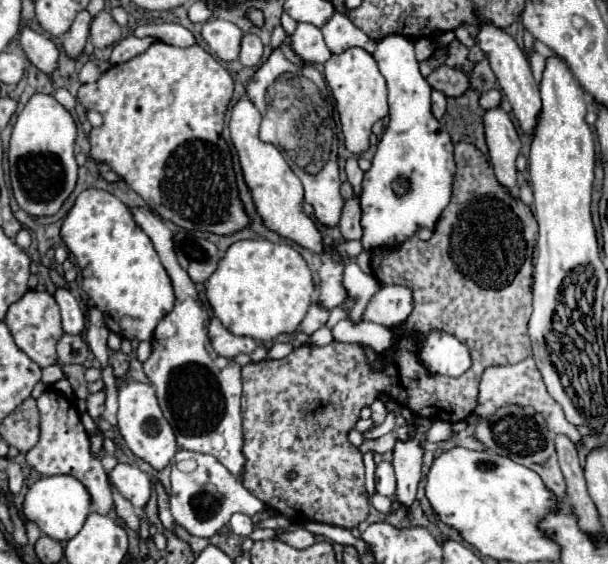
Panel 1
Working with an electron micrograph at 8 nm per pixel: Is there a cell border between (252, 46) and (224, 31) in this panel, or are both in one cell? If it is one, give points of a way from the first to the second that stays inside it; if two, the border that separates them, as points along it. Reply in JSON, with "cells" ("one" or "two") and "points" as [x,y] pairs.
{"cells":"two","points":[[238,60],[243,37]]}

